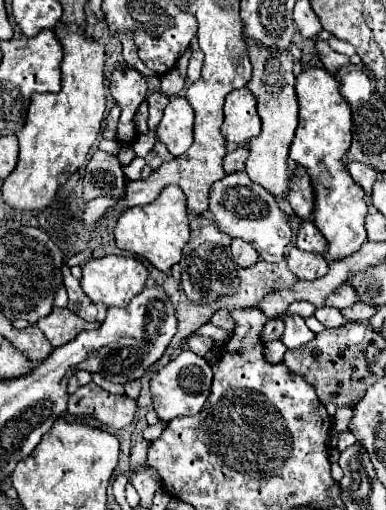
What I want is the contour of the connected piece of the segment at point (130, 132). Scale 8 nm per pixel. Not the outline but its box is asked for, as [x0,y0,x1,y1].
[109,67,147,143]

